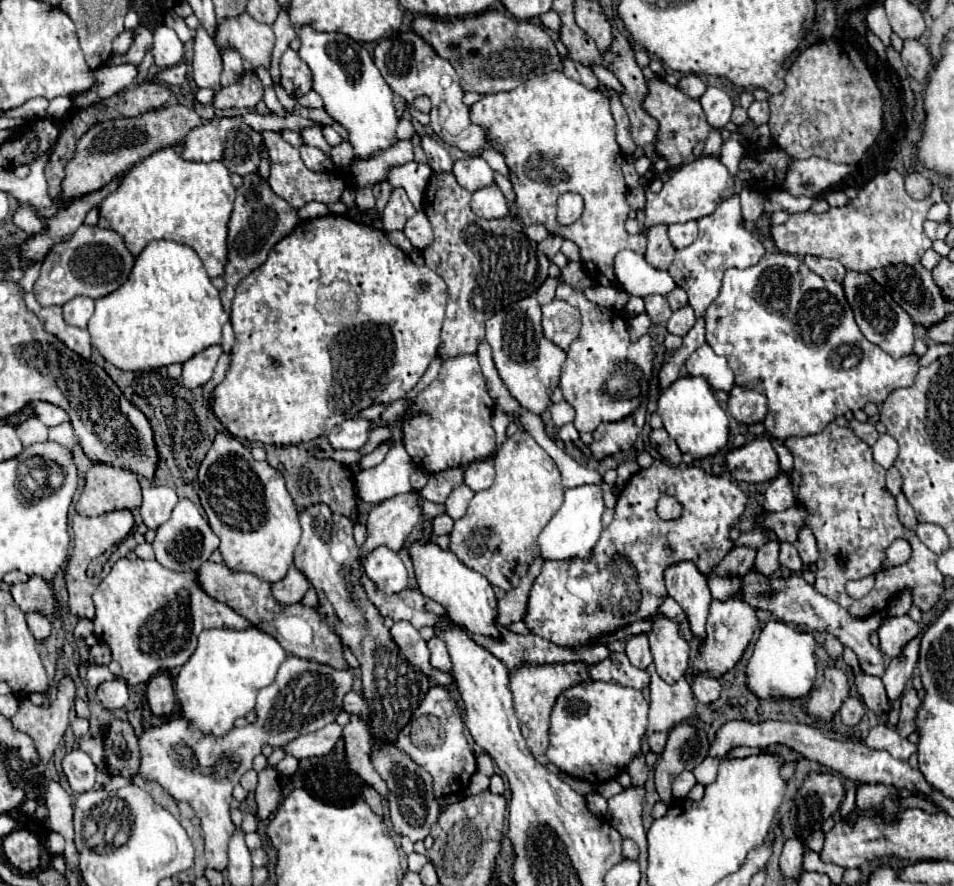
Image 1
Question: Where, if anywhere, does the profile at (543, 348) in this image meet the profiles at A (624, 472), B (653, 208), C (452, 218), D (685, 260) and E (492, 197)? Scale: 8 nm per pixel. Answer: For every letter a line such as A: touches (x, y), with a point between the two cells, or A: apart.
A: apart
B: apart
C: touches (486, 321)
D: apart
E: apart

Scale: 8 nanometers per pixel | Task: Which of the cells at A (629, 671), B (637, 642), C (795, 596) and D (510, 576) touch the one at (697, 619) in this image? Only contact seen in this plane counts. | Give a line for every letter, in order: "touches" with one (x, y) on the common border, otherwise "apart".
A: apart
B: apart
C: touches (709, 589)
D: apart

